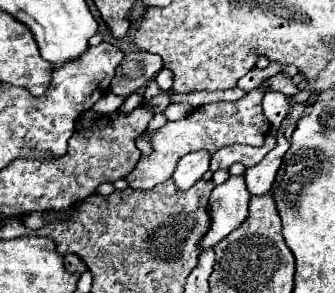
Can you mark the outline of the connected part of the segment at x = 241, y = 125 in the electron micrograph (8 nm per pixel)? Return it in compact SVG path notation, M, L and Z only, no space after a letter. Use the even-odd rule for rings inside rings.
M276 74L268 80L262 82L260 88L254 88L250 92L246 92L240 100L236 102L214 102L214 104L206 104L202 108L192 110L192 114L188 114L182 120L176 122L166 122L154 136L152 136L152 146L154 152L148 158L140 158L140 162L136 164L136 168L126 176L126 180L130 182L132 188L140 188L140 190L150 190L156 184L168 180L176 168L176 162L188 154L188 152L196 152L196 150L206 150L210 154L218 152L224 146L230 144L250 144L250 146L262 146L262 140L266 138L266 132L270 132L270 124L264 118L262 112L262 96L268 90L276 90L282 92L286 96L296 96L300 90L298 86L292 82L292 76L288 74Z

